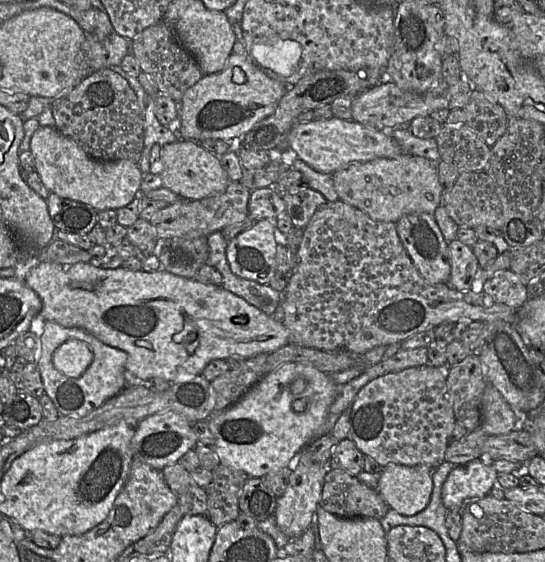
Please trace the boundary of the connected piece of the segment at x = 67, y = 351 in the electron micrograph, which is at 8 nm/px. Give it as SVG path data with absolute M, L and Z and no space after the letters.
M78 339L63 342L53 353L54 367L67 377L80 377L89 367L93 354L86 343Z

